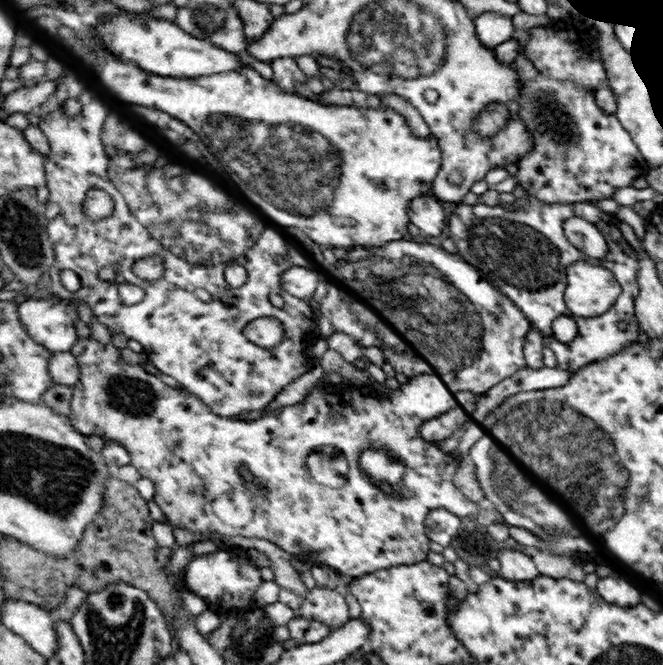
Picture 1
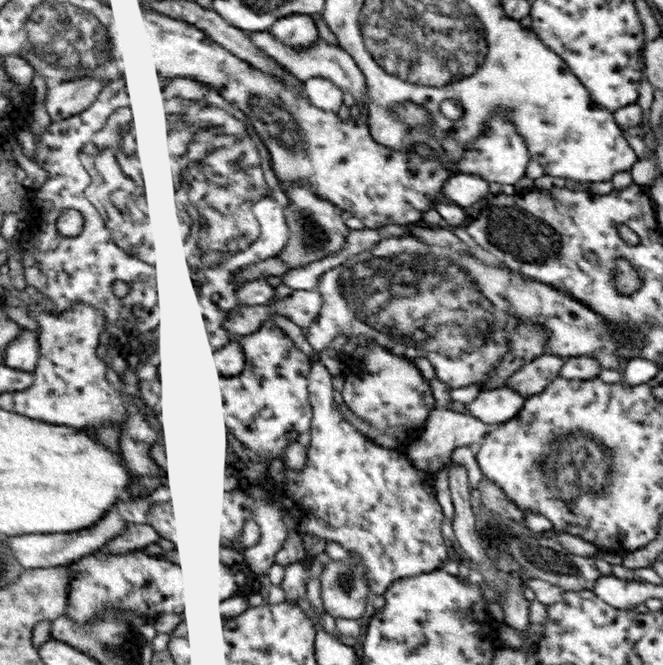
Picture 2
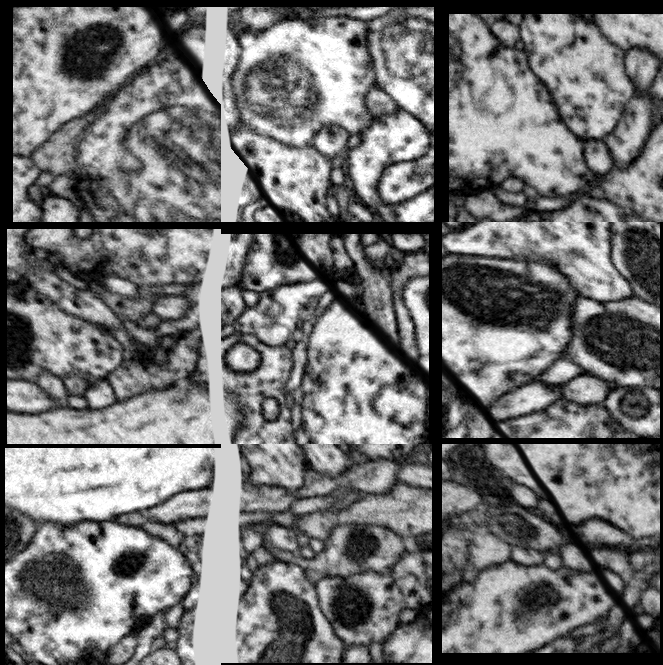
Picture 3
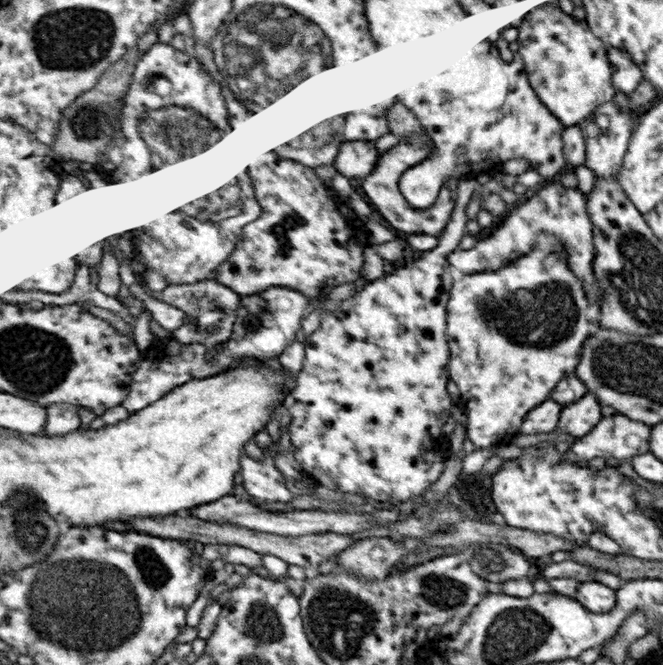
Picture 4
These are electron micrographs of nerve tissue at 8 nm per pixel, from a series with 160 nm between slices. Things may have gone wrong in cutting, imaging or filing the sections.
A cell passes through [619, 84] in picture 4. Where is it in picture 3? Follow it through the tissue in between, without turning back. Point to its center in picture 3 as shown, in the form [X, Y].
[643, 67]

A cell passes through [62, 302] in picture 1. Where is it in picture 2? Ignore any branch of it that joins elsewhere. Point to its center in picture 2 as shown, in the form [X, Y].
[23, 353]

